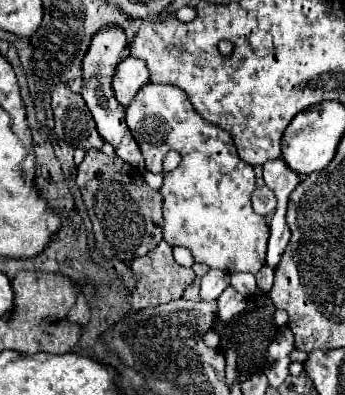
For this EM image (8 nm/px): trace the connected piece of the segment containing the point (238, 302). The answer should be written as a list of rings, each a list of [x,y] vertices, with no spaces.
[[[231,286],[223,290],[223,294],[217,298],[219,304],[219,318],[227,324],[235,314],[239,314],[245,308],[245,298]]]

